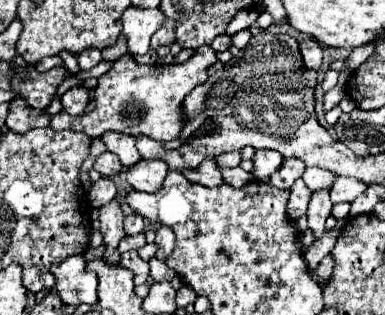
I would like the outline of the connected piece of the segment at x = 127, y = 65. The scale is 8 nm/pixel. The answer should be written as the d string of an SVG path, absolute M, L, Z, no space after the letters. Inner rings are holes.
M200 46L194 50L188 62L170 64L170 66L136 64L132 56L126 54L120 60L116 60L112 70L98 80L98 88L94 92L96 106L90 114L74 118L63 110L60 114L52 116L50 126L52 130L74 130L94 138L106 132L122 132L128 136L150 136L158 142L176 140L180 138L180 132L186 124L182 102L196 86L208 80L208 68L214 66L214 62L216 62L216 52L210 46ZM136 108L138 112L126 112Z

